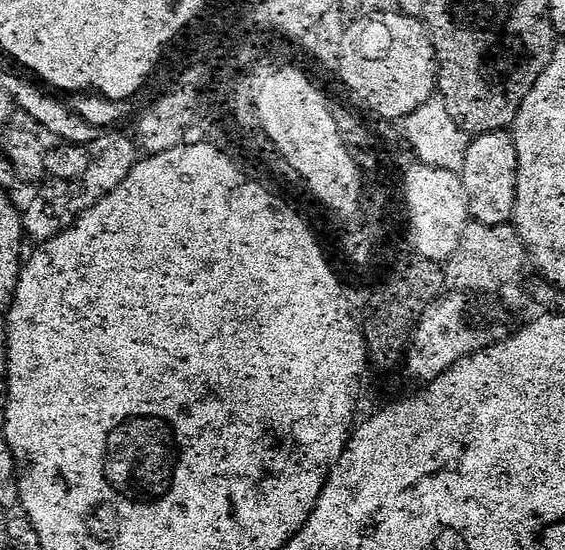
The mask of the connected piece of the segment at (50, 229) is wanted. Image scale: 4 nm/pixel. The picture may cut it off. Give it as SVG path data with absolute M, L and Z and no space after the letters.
M119 138L116 142L109 143L100 154L96 153L92 157L89 168L85 168L81 177L68 182L60 178L44 181L44 186L32 196L27 210L25 206L22 211L26 237L36 238L36 243L42 244L68 230L89 207L96 206L106 194L111 194L113 188L117 188L117 184L125 180L136 161L134 144L127 138Z

